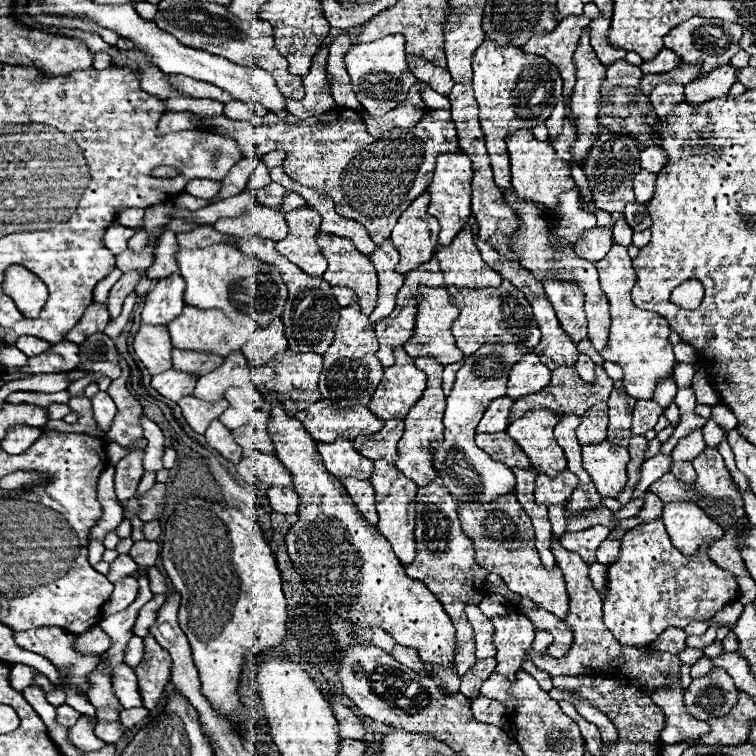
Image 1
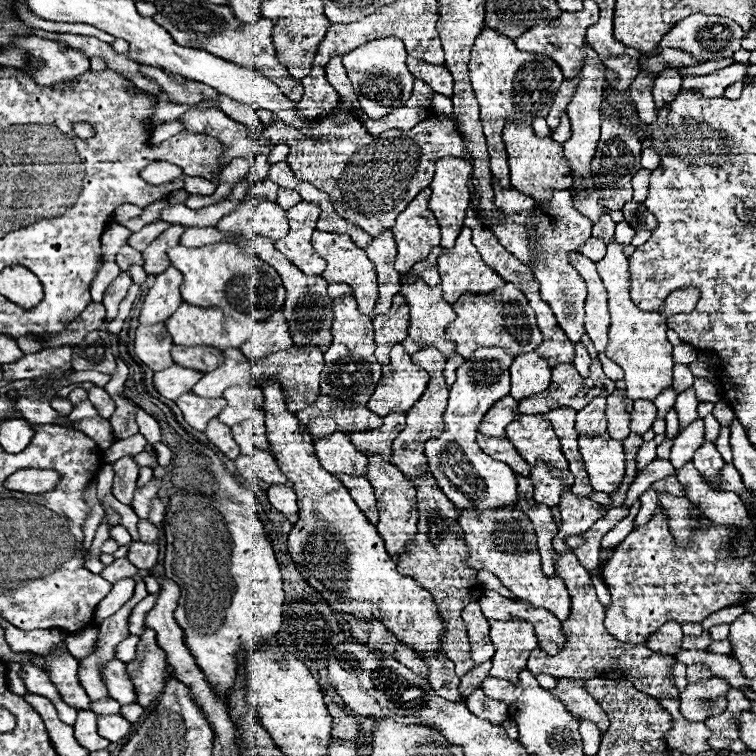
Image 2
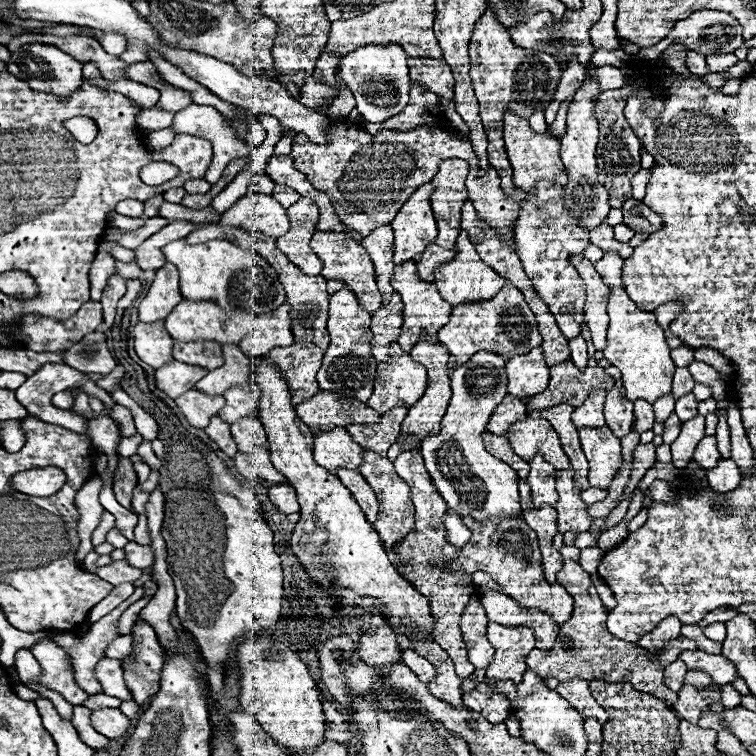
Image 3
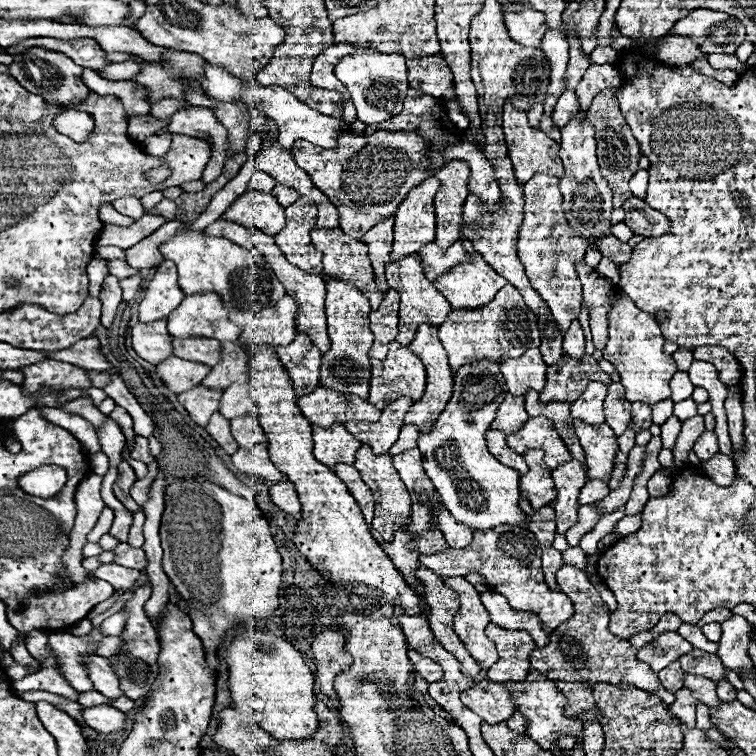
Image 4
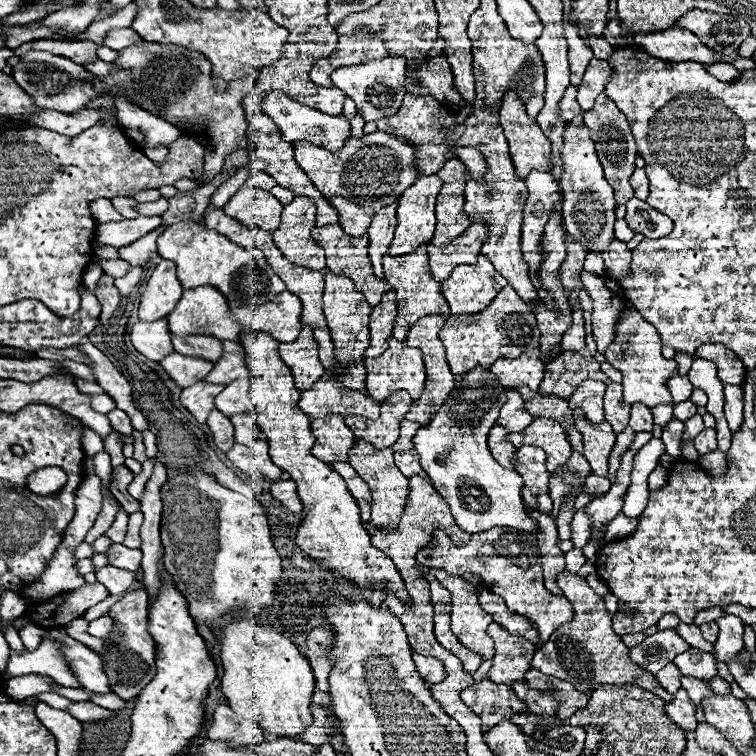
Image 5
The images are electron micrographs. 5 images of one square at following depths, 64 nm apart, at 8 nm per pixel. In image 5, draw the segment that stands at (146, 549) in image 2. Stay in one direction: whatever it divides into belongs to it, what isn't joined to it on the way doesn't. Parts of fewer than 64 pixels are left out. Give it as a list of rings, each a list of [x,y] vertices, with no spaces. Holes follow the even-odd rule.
[[[112,544],[108,554],[108,564],[124,570],[138,570],[142,564],[140,548],[126,548],[124,544]]]

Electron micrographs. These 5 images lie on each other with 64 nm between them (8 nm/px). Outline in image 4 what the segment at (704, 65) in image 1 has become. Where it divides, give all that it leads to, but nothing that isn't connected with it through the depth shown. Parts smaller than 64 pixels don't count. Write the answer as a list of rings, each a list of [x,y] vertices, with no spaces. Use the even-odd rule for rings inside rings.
[[[692,10],[670,30],[670,34],[690,38],[706,54],[734,54],[744,42],[744,32],[738,18],[714,10]]]

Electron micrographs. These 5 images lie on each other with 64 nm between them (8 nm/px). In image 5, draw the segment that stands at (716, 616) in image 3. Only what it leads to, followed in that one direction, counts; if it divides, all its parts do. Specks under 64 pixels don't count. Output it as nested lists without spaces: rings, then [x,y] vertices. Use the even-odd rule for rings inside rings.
[[[710,608],[710,610],[704,610],[694,622],[696,626],[702,626],[702,624],[708,624],[708,622],[716,622],[718,618],[722,618],[726,612],[722,612],[722,608]]]

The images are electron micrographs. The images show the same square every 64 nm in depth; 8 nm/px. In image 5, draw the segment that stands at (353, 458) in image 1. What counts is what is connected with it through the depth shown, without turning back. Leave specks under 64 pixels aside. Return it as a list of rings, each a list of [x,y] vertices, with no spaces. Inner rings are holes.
[[[328,416],[322,420],[312,420],[314,432],[314,448],[312,454],[326,462],[348,462],[348,452],[356,444],[352,430],[344,424],[342,416]]]

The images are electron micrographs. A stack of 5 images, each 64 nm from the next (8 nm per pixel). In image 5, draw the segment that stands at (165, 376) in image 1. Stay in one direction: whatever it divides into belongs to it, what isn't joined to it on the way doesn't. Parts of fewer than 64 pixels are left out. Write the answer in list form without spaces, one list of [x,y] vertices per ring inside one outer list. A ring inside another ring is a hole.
[[[172,352],[170,356],[166,356],[160,366],[166,370],[166,374],[180,386],[180,388],[188,388],[192,384],[196,384],[198,380],[204,380],[206,374],[214,368],[214,364],[200,360],[200,358],[188,358],[182,354]]]

